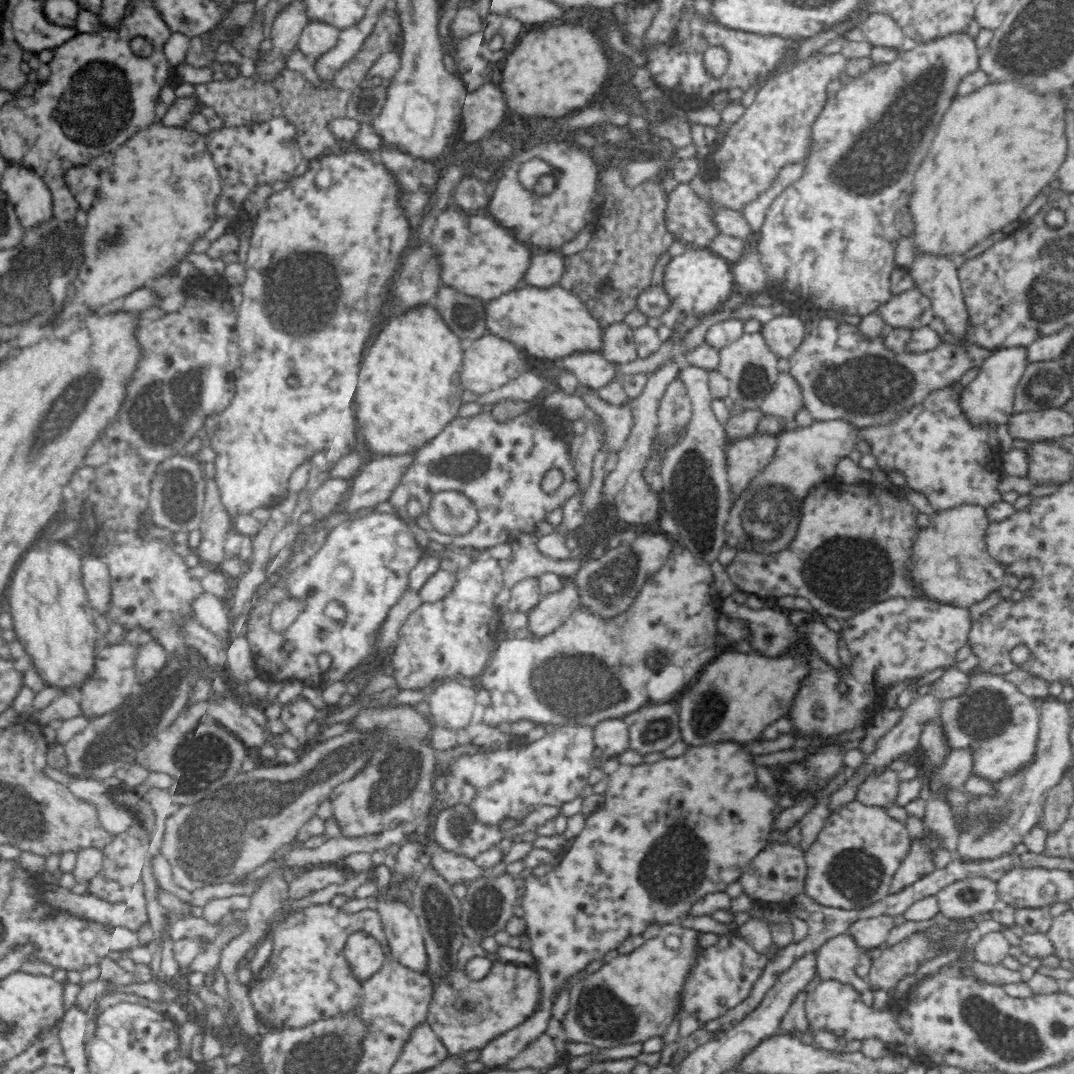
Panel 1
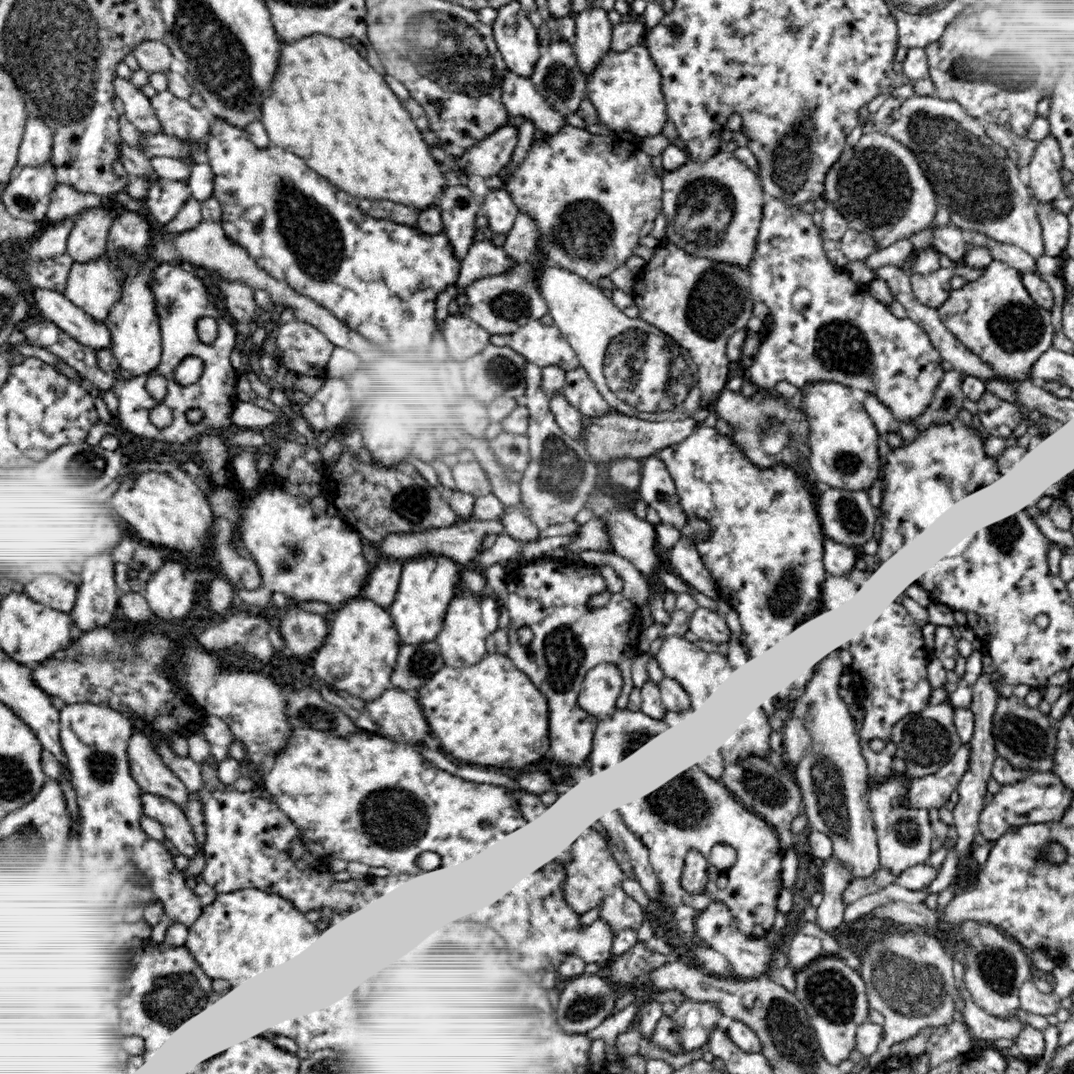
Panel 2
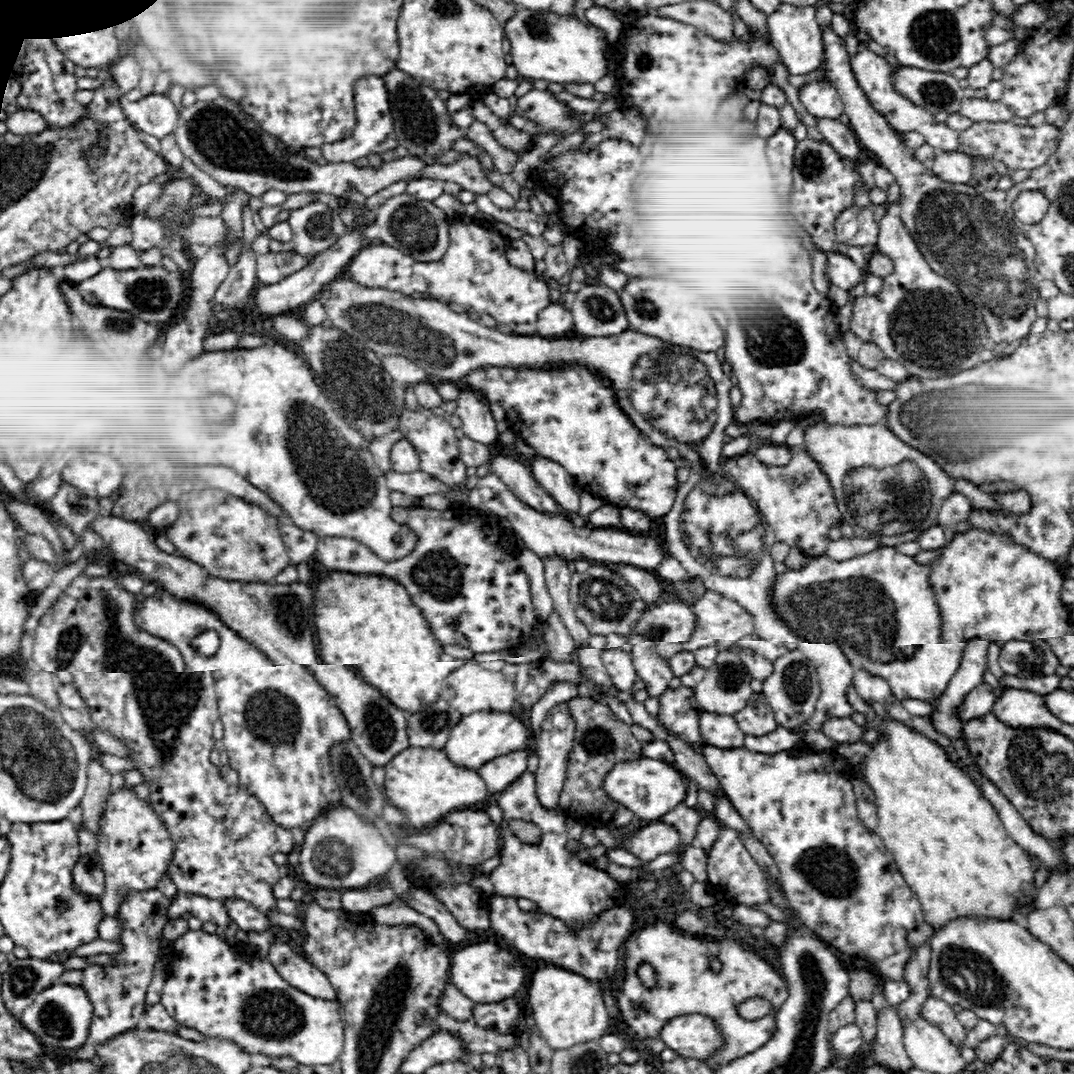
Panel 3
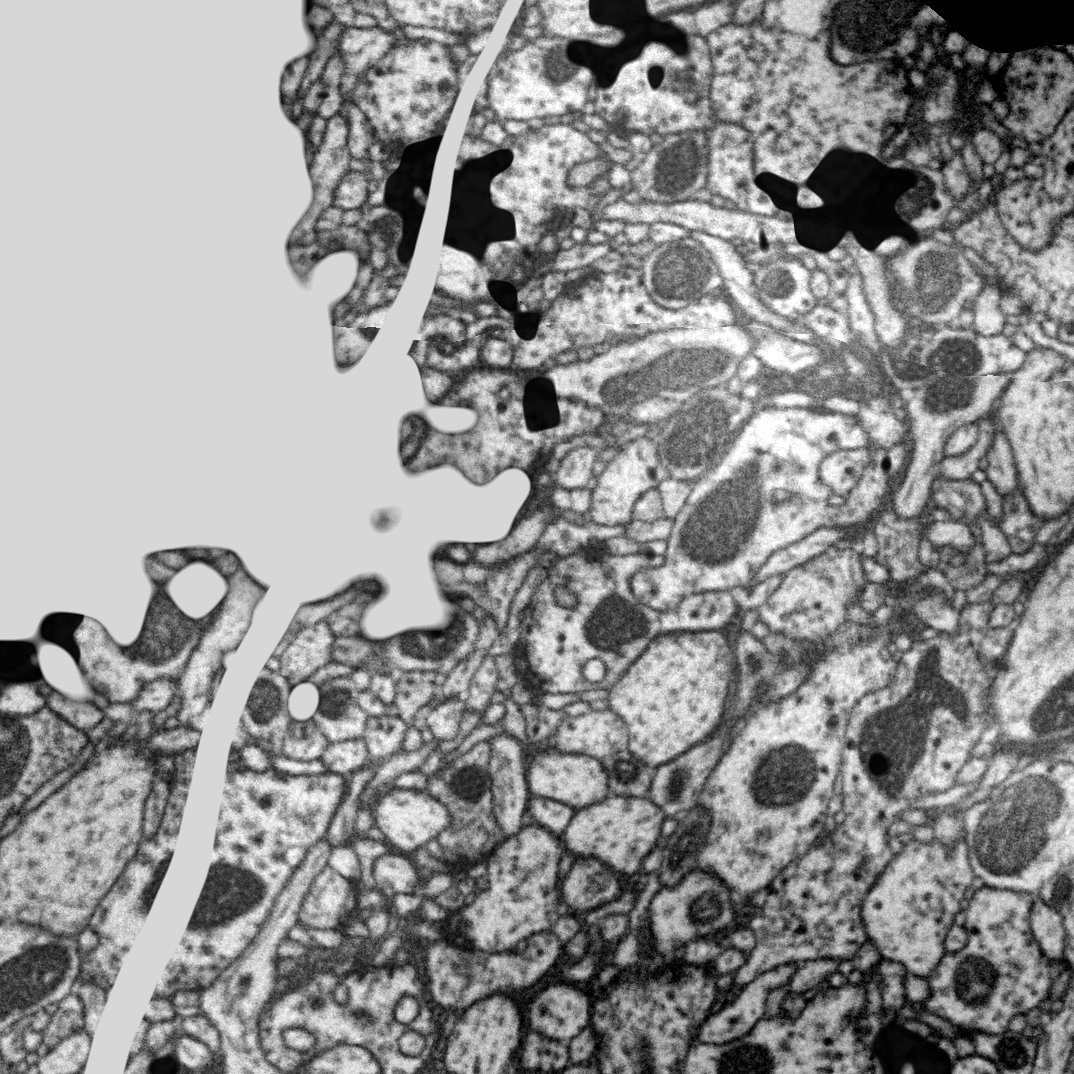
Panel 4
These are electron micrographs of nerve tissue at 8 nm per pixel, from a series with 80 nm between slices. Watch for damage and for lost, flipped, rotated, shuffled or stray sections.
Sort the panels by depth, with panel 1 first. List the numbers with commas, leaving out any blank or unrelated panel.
1, 2, 4, 3

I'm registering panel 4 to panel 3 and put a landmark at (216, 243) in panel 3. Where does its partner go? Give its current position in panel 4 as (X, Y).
(891, 307)

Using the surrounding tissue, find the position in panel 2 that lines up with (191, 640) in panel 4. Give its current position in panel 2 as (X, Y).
(558, 267)

